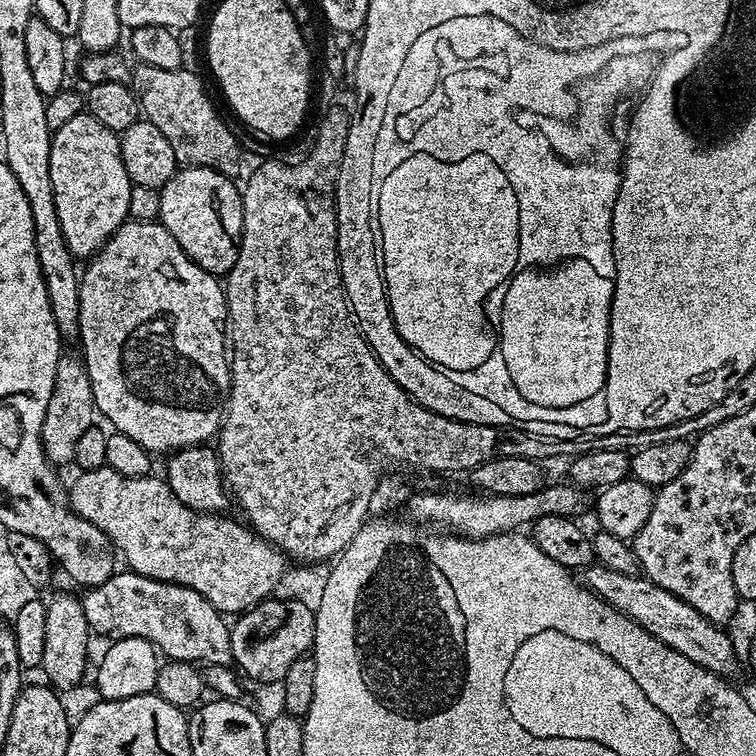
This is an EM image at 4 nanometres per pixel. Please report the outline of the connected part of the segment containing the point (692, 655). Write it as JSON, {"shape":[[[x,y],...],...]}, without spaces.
{"shape":[[[595,562],[583,569],[582,583],[597,596],[601,596],[611,608],[626,614],[631,620],[638,622],[638,626],[654,634],[658,642],[666,642],[670,650],[686,654],[690,662],[710,670],[715,676],[731,677],[731,672],[736,668],[736,648],[732,645],[731,638],[724,633],[725,629],[721,625],[698,614],[698,610],[694,610],[690,602],[682,602],[682,598],[670,594],[670,590],[662,590],[662,586],[643,574],[618,574],[618,570],[610,570]]]}

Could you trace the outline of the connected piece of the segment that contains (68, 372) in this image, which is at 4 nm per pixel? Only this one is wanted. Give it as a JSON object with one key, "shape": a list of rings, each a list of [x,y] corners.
{"shape":[[[61,355],[54,370],[54,390],[50,394],[50,406],[46,406],[46,418],[42,422],[42,446],[53,466],[71,465],[74,461],[74,448],[78,446],[78,438],[87,428],[93,427],[94,405],[92,402],[92,387],[88,371],[79,355]]]}

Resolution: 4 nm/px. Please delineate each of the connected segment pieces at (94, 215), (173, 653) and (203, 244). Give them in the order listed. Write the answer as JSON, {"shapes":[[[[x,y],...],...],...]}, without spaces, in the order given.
{"shapes":[[[[89,114],[70,118],[66,126],[55,129],[51,135],[50,179],[53,182],[59,225],[70,254],[75,258],[91,258],[129,219],[128,207],[133,182],[126,174],[126,166],[122,162],[120,137]]],[[[120,570],[97,588],[87,589],[82,599],[86,622],[97,636],[112,640],[146,638],[168,660],[230,666],[235,659],[227,619],[202,594],[189,587],[158,582],[131,570]]],[[[184,166],[160,189],[159,223],[170,230],[170,234],[174,234],[174,242],[182,246],[182,250],[195,264],[217,278],[223,277],[234,266],[240,249],[240,235],[244,229],[244,198],[238,184],[236,188],[236,182],[233,177],[224,176],[214,169]]]]}

